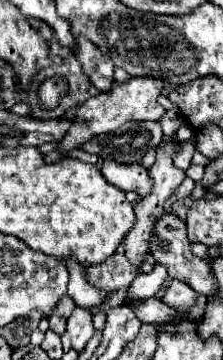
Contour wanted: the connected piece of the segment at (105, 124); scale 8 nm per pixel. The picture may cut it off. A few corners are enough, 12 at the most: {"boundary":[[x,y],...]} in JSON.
{"boundary":[[115,81],[79,107],[61,141],[77,149],[127,121],[161,119],[163,81]]}

